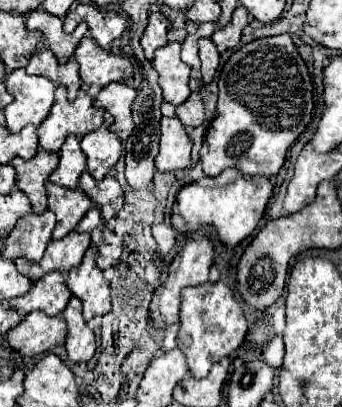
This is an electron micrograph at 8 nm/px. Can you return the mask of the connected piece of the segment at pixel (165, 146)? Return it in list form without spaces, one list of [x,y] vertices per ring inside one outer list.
[[[177,117],[161,119],[161,149],[155,159],[159,171],[177,171],[191,165],[191,139]]]

